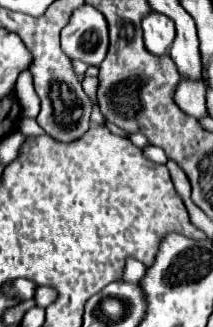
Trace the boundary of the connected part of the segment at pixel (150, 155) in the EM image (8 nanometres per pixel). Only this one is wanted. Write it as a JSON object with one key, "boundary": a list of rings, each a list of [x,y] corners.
{"boundary":[[[145,146],[143,156],[147,156],[147,160],[153,160],[153,162],[163,162],[163,164],[167,162],[165,152],[161,148],[157,148],[157,146]]]}

